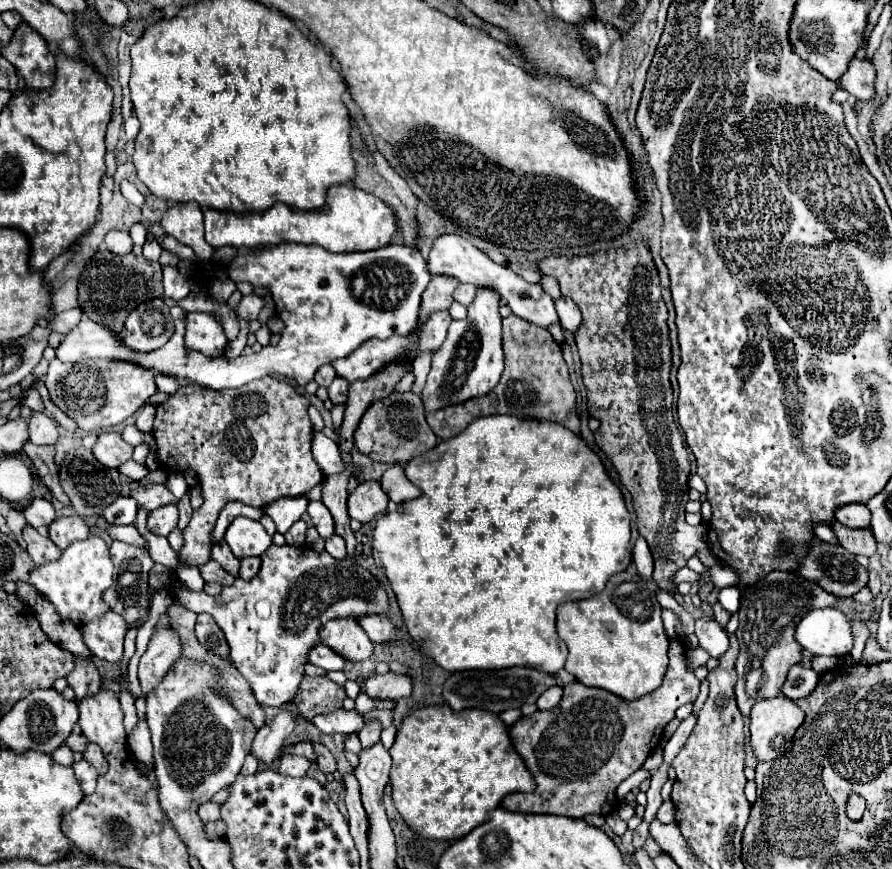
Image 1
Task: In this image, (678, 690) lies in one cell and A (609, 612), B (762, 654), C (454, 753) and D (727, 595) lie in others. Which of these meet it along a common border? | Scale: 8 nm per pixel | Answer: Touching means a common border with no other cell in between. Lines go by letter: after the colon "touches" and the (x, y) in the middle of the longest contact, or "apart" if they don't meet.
A: touches (641, 695)
B: apart
C: touches (524, 765)
D: apart

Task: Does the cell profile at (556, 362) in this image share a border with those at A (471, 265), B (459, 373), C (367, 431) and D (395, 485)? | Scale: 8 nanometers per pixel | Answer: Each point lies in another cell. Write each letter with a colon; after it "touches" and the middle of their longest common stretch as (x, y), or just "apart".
A: touches (529, 322)
B: touches (492, 388)
C: touches (430, 427)
D: apart

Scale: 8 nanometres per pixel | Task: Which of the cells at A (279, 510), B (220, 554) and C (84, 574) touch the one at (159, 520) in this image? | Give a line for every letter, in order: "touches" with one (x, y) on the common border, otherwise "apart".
A: apart
B: apart
C: apart

